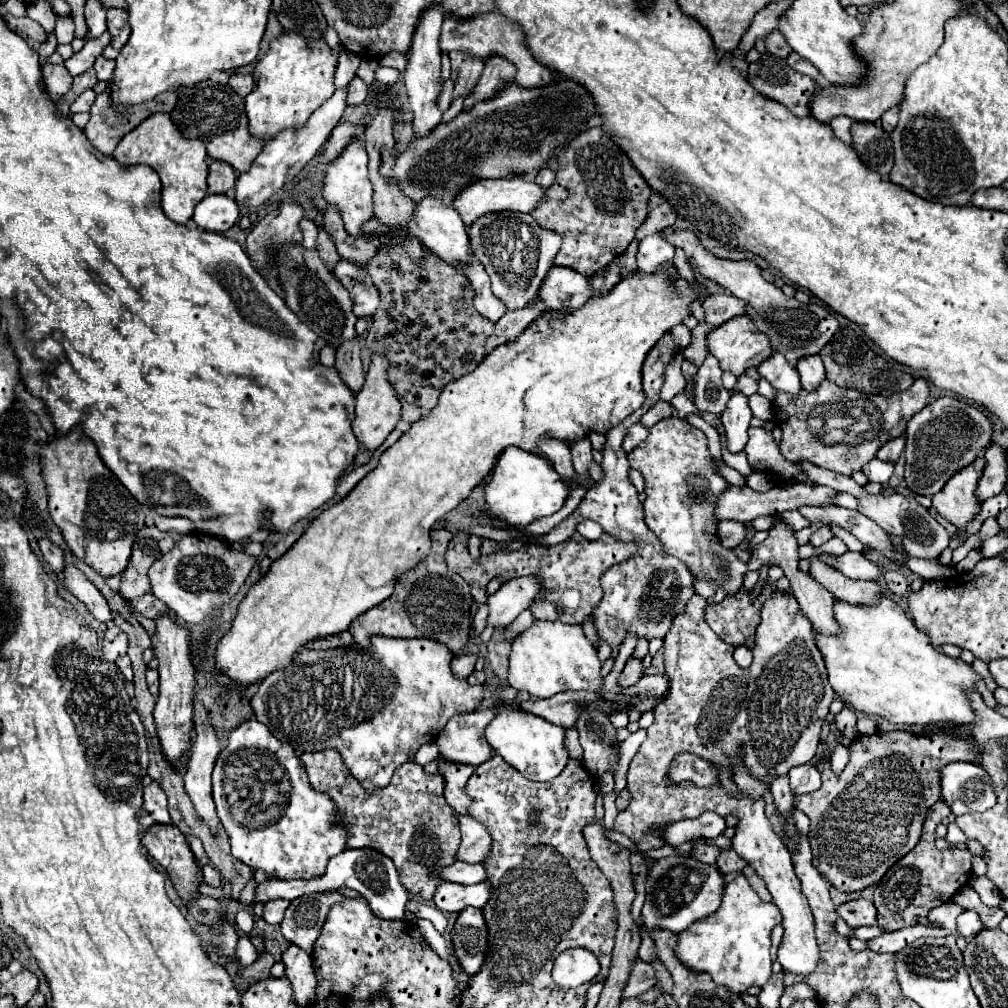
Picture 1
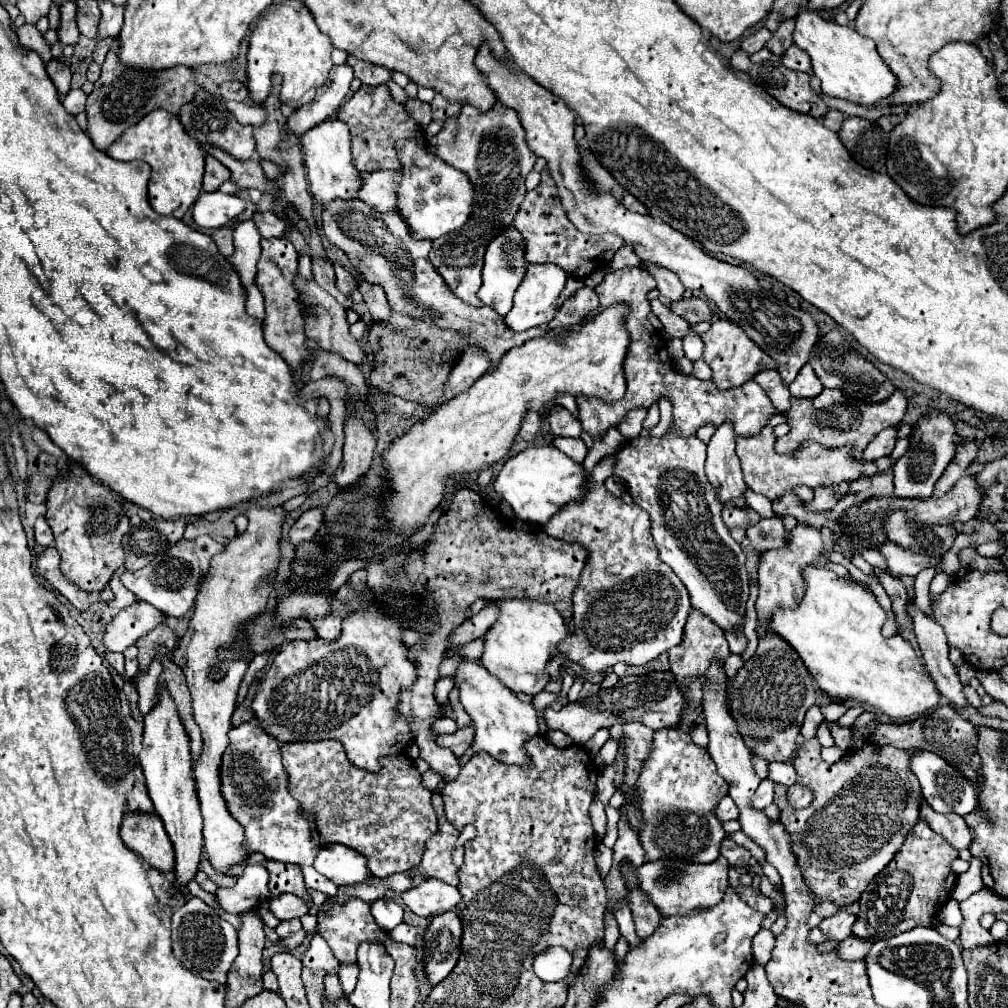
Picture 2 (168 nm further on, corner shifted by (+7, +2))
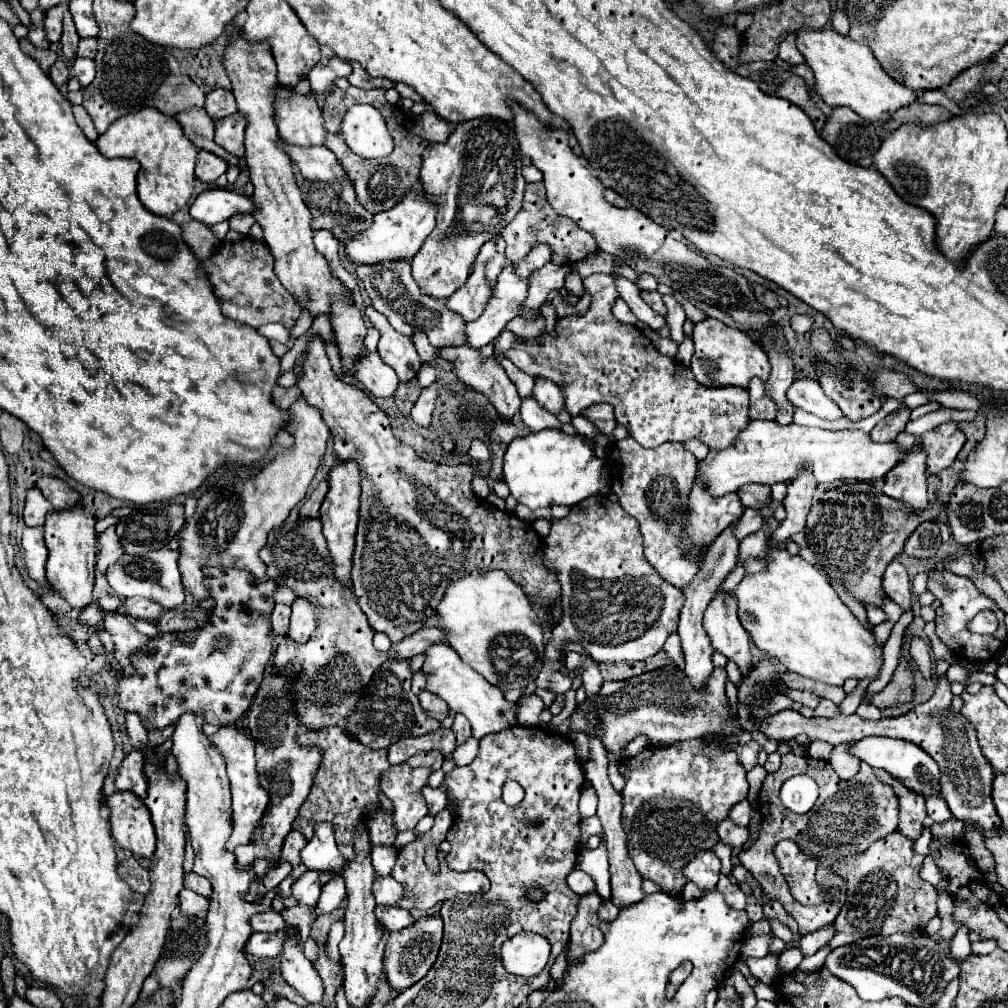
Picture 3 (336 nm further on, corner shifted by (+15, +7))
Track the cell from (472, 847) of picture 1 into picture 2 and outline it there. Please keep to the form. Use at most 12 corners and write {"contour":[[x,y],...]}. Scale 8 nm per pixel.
{"contour":[[433,793],[439,833],[429,839],[421,865],[427,873],[459,885],[451,861],[459,831],[445,819],[441,793]]}

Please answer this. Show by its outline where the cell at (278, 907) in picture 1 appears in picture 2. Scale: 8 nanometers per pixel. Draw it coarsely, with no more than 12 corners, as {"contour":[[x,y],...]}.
{"contour":[[283,893],[269,901],[279,919],[303,917],[309,907],[303,899]]}

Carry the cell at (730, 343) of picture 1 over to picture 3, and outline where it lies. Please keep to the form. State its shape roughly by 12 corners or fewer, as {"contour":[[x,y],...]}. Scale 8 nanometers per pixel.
{"contour":[[715,318],[693,328],[691,370],[703,386],[767,382],[761,344]]}

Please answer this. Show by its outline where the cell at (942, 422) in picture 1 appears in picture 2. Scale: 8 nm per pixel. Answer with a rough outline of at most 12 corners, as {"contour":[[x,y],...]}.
{"contour":[[943,411],[925,413],[893,465],[895,495],[929,499],[959,435]]}

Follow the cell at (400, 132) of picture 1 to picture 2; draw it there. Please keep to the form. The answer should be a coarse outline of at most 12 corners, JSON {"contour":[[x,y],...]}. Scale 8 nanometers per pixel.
{"contour":[[361,85],[337,111],[359,171],[399,169],[393,143],[423,139],[389,87]]}

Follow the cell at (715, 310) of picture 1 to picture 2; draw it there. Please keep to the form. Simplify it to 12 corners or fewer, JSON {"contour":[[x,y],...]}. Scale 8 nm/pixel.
{"contour":[[699,297],[681,299],[671,311],[691,325],[713,321],[713,307]]}

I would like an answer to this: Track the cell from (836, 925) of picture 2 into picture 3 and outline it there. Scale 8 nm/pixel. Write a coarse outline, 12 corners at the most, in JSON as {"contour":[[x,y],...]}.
{"contour":[[833,926],[815,930],[797,940],[803,956],[813,956],[833,938]]}

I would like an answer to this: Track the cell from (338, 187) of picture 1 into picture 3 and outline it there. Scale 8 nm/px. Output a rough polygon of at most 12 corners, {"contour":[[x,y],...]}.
{"contour":[[277,86],[275,124],[295,146],[327,132],[317,100]]}

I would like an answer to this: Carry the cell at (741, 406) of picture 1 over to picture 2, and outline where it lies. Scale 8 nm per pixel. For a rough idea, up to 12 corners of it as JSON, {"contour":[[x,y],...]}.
{"contour":[[733,423],[717,427],[705,471],[719,501],[745,505]]}

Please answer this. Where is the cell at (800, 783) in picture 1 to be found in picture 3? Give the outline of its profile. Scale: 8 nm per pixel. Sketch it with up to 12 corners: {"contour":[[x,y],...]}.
{"contour":[[793,776],[781,788],[781,802],[807,814],[817,802],[817,784]]}

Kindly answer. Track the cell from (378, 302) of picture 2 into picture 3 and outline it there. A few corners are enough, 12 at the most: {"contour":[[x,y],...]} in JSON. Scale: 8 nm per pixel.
{"contour":[[373,306],[365,310],[381,332],[381,360],[401,384],[421,368],[411,338],[393,330]]}

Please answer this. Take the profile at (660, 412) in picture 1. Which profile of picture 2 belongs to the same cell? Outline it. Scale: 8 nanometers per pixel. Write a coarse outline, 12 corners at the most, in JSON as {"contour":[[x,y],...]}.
{"contour":[[633,409],[617,425],[625,439],[641,433],[647,409]]}

